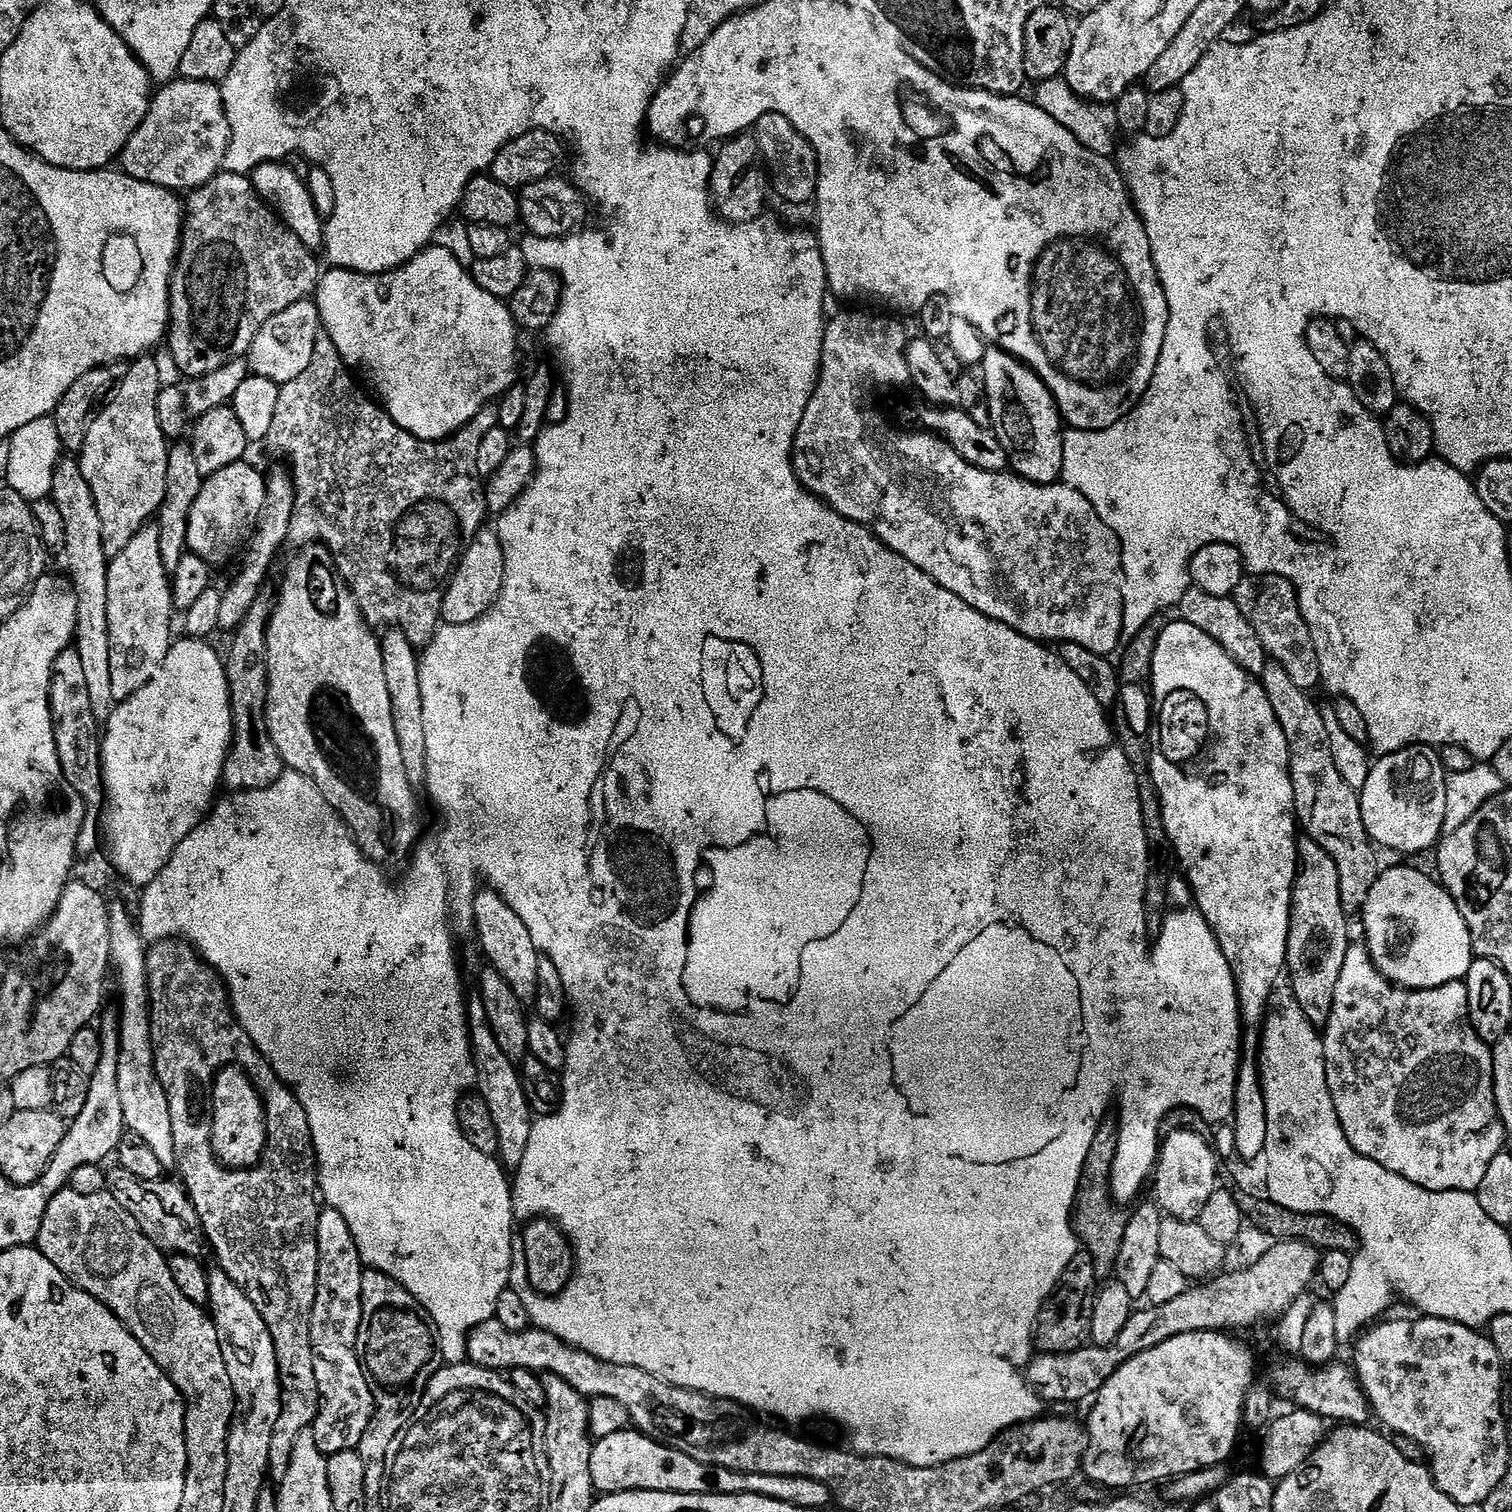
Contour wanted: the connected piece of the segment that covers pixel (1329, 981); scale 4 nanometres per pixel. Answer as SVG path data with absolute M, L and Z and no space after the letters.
M1301 835L1298 840L1298 871L1292 887L1292 909L1290 910L1290 934L1286 950L1286 980L1292 983L1292 996L1295 1007L1306 1014L1306 1018L1318 1030L1328 1027L1330 1010L1334 1010L1334 990L1338 986L1338 977L1342 975L1342 962L1346 962L1346 950L1350 943L1348 937L1349 913L1342 906L1342 882L1334 858L1318 842Z

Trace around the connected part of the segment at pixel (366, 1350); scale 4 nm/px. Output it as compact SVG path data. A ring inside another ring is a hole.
M371 1270L365 1271L362 1278L362 1302L356 1350L362 1354L367 1373L403 1392L407 1388L424 1388L442 1367L440 1346L428 1321L428 1311L397 1280Z

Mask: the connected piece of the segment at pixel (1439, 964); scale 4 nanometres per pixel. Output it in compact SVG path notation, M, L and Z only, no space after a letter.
M1385 867L1374 882L1374 890L1370 890L1370 898L1366 898L1363 916L1363 939L1367 943L1368 953L1371 954L1376 969L1392 983L1417 992L1465 979L1474 959L1472 935L1466 926L1466 918L1462 918L1454 898L1444 889L1439 879L1432 877L1431 880L1426 873L1419 872L1416 868Z

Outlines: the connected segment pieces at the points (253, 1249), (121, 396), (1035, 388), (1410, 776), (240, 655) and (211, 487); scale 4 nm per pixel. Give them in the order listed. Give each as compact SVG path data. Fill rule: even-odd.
M164 940L160 944L151 945L147 954L152 1051L156 1053L156 1076L166 1090L170 1106L170 1126L174 1130L176 1168L181 1176L179 1179L184 1191L192 1199L211 1251L212 1248L216 1251L219 1271L225 1272L244 1291L246 1298L258 1306L258 1314L262 1314L262 1322L266 1322L266 1330L270 1330L270 1338L274 1338L282 1403L278 1423L274 1425L274 1438L270 1438L268 1467L271 1479L280 1482L288 1473L298 1438L311 1429L320 1409L318 1378L314 1374L316 1359L312 1349L312 1311L318 1282L318 1218L322 1204L318 1199L316 1151L312 1145L310 1122L295 1092L272 1069L270 1061L256 1049L256 1044L248 1037L242 1025L236 1023L223 980L209 964L200 959L199 952L183 940ZM229 1066L241 1069L252 1080L264 1101L265 1118L268 1120L264 1155L256 1167L243 1170L225 1168L216 1160L212 1152L212 1130L206 1123L206 1101L210 1096L210 1085L217 1073Z
M151 355L141 356L128 364L128 373L120 380L120 387L93 415L86 442L78 454L82 478L86 478L90 494L94 494L94 506L98 506L102 546L110 558L122 554L138 530L149 527L151 520L148 519L159 513L166 498L170 444L158 422L158 394L162 381L160 364L152 359Z
M995 346L985 347L984 384L988 387L988 412L992 415L991 427L1008 447L1010 468L1021 480L1032 484L1054 484L1061 479L1064 470L1064 433L1060 407L1050 394L1044 379L1028 364L1023 364L1019 356L1003 352Z
M1411 744L1389 756L1380 756L1371 765L1364 788L1358 792L1368 839L1381 849L1405 852L1408 856L1415 852L1431 853L1445 835L1447 781L1435 747Z
M266 586L261 590L250 612L239 625L231 637L230 650L226 652L224 669L228 675L228 689L232 703L232 747L228 760L224 764L223 787L229 788L229 793L253 792L259 788L268 788L286 770L282 757L278 754L278 746L268 737L268 723L266 722L266 702L268 701L268 624L269 618L275 608L276 594L271 587Z
M248 463L231 464L226 470L218 470L218 474L207 477L190 510L187 551L205 560L209 566L230 563L236 551L238 556L255 529L258 514L262 514L268 482L265 473Z

